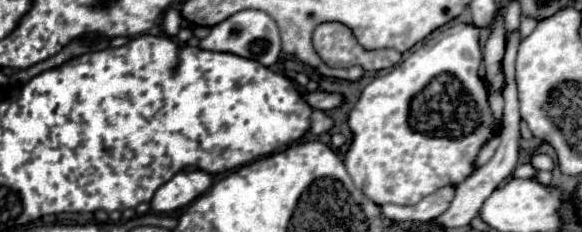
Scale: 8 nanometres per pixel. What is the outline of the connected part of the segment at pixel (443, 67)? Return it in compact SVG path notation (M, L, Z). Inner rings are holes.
M455 24L437 36L431 36L405 62L395 66L389 74L375 78L357 100L349 116L353 140L345 152L345 168L355 186L367 194L375 204L417 204L435 190L461 184L469 178L479 150L487 144L493 126L493 112L487 102L487 88L479 76L481 66L481 28L475 24Z

